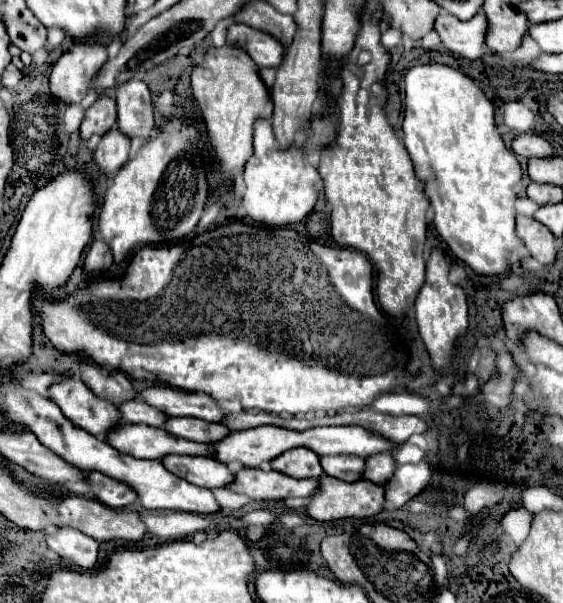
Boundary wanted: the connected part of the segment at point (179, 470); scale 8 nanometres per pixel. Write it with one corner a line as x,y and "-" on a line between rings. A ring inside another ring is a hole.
168,455
162,457
162,465
172,471
174,475
186,479
188,483
194,483
198,487
224,487
228,485
234,475
228,471
228,467
212,457
176,457

